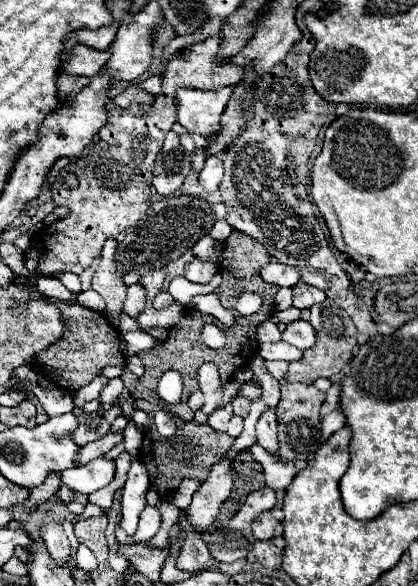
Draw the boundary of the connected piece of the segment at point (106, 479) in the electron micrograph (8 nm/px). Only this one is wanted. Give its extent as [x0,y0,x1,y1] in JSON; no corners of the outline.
[61,456,115,496]

